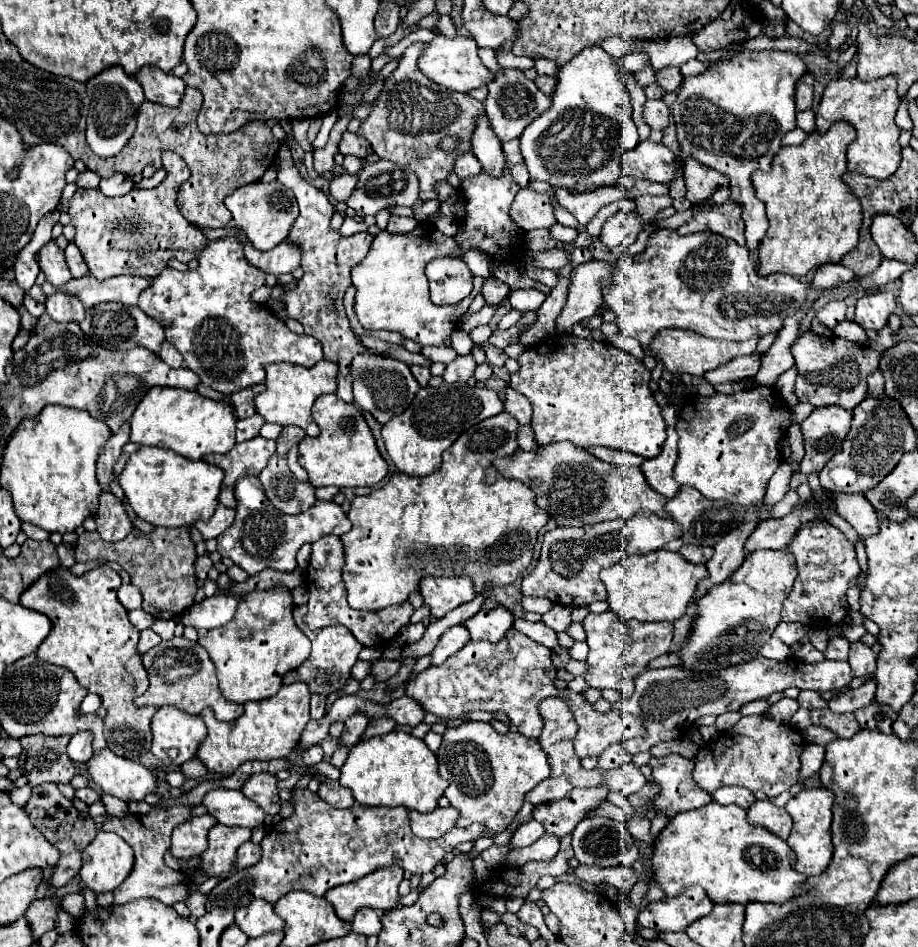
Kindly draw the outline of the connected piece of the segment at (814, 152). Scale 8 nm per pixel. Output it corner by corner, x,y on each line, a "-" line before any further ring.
834,122
826,134
812,132
800,146
784,146
778,156
772,160
770,172
754,172
752,186
756,196
766,204
768,210
768,234
764,236
758,258
760,258
760,276
768,274
790,274
790,276
806,276
810,270
816,270
826,262
840,262
844,254
856,248
858,232
862,226
862,208
860,200
854,196
850,186
842,180
846,172
846,148
856,138
856,130
848,122

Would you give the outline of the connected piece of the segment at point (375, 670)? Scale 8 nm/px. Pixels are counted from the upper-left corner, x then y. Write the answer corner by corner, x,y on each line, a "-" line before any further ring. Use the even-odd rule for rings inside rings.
376,660
370,668
370,674
374,676
376,682
386,682
388,678
394,676
394,672
398,672
398,664
400,662
392,662
392,660

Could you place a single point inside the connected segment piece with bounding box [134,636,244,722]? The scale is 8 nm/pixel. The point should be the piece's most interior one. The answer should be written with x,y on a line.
181,674

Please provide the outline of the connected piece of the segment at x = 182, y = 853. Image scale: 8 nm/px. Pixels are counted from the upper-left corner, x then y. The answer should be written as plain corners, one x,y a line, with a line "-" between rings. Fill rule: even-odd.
204,814
190,818
174,828
170,852
174,858
180,860
182,870
188,870
188,860
192,856
200,856
206,850
206,836
214,824
216,824
214,816

